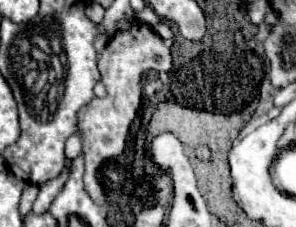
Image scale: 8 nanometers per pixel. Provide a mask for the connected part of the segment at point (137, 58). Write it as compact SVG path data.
M133 19L129 29L117 31L111 41L105 45L99 57L99 71L101 83L107 87L107 95L103 99L93 97L79 113L77 113L77 131L83 137L83 157L85 157L85 173L83 183L91 199L105 207L105 193L97 181L97 169L103 161L115 159L125 151L125 139L129 135L129 127L137 117L141 107L141 75L145 71L171 71L173 57L169 47L161 41L161 37L153 31L151 25Z

